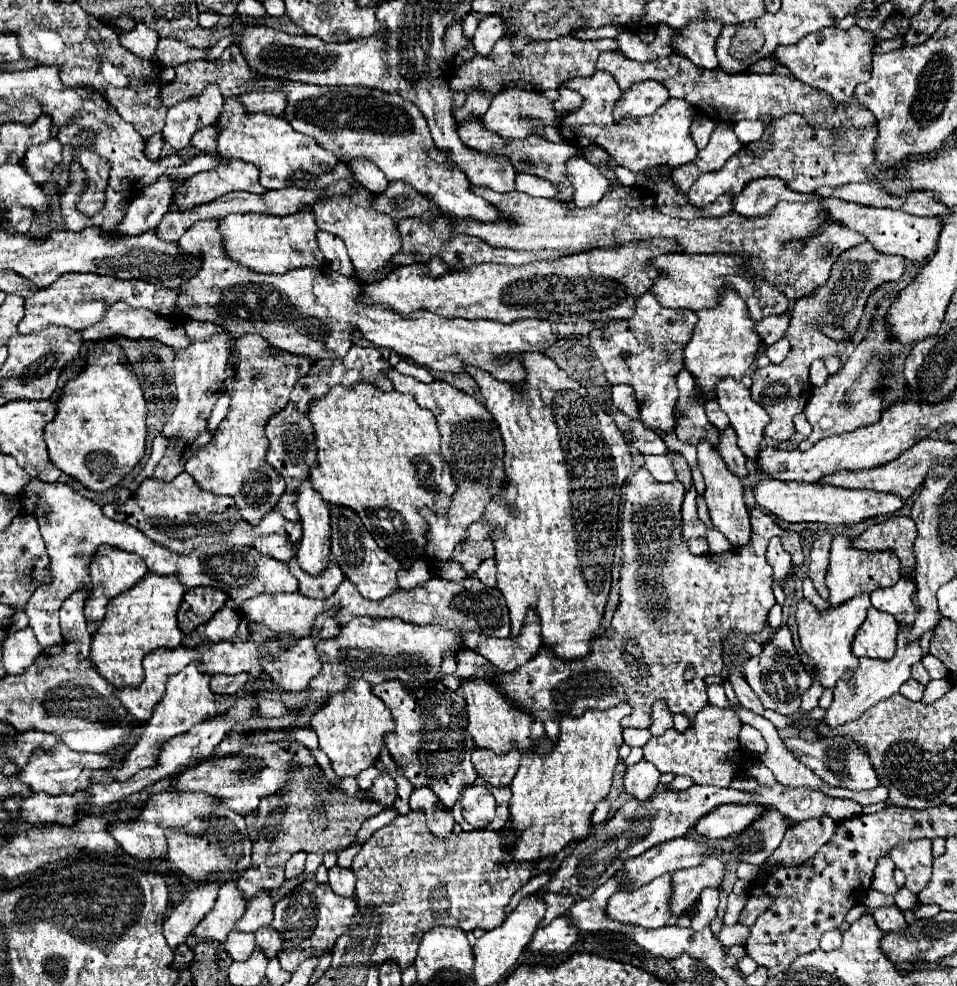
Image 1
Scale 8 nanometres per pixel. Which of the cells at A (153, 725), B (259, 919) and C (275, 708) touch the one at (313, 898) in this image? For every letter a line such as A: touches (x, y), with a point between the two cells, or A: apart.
A: apart
B: touches (273, 914)
C: apart

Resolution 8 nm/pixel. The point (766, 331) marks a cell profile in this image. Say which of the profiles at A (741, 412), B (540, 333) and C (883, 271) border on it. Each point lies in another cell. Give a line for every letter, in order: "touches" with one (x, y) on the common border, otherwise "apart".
A: apart
B: apart
C: touches (787, 325)

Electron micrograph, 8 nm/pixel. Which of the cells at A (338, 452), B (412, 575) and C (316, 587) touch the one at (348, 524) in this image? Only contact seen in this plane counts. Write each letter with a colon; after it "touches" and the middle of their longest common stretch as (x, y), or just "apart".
A: touches (367, 530)
B: touches (396, 577)
C: touches (339, 566)

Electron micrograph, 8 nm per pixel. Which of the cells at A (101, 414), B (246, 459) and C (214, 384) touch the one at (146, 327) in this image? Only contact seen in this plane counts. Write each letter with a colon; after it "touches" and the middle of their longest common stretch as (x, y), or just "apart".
A: touches (108, 338)
B: apart
C: touches (182, 348)

